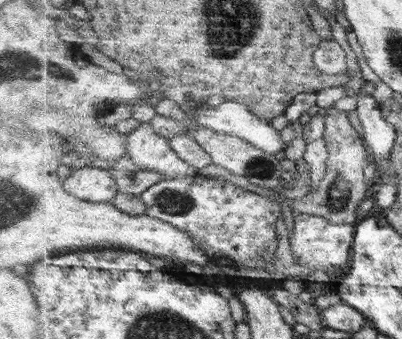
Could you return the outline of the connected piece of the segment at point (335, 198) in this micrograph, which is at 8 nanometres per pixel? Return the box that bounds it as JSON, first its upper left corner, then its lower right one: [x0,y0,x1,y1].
[285,110,372,224]

